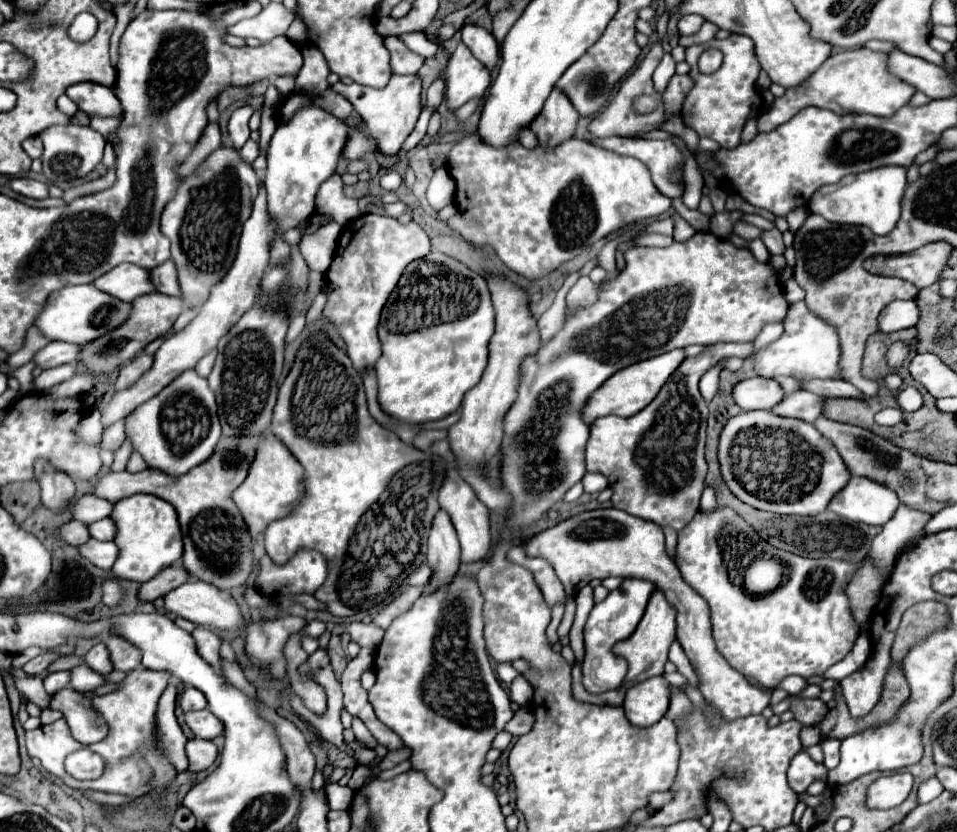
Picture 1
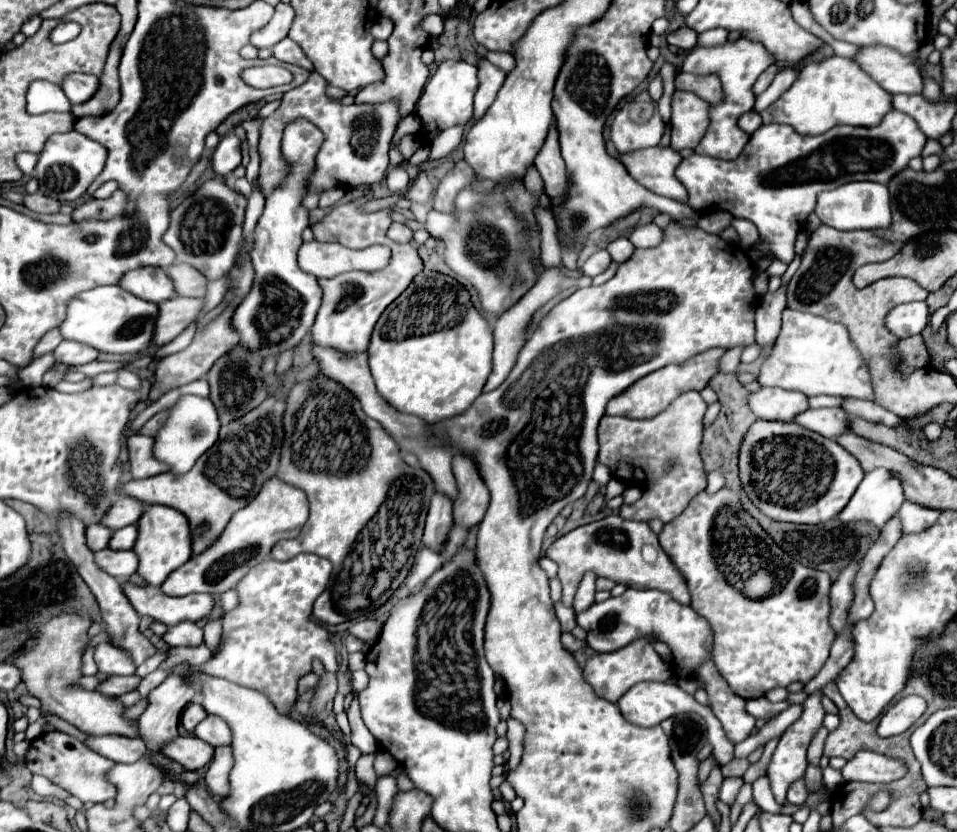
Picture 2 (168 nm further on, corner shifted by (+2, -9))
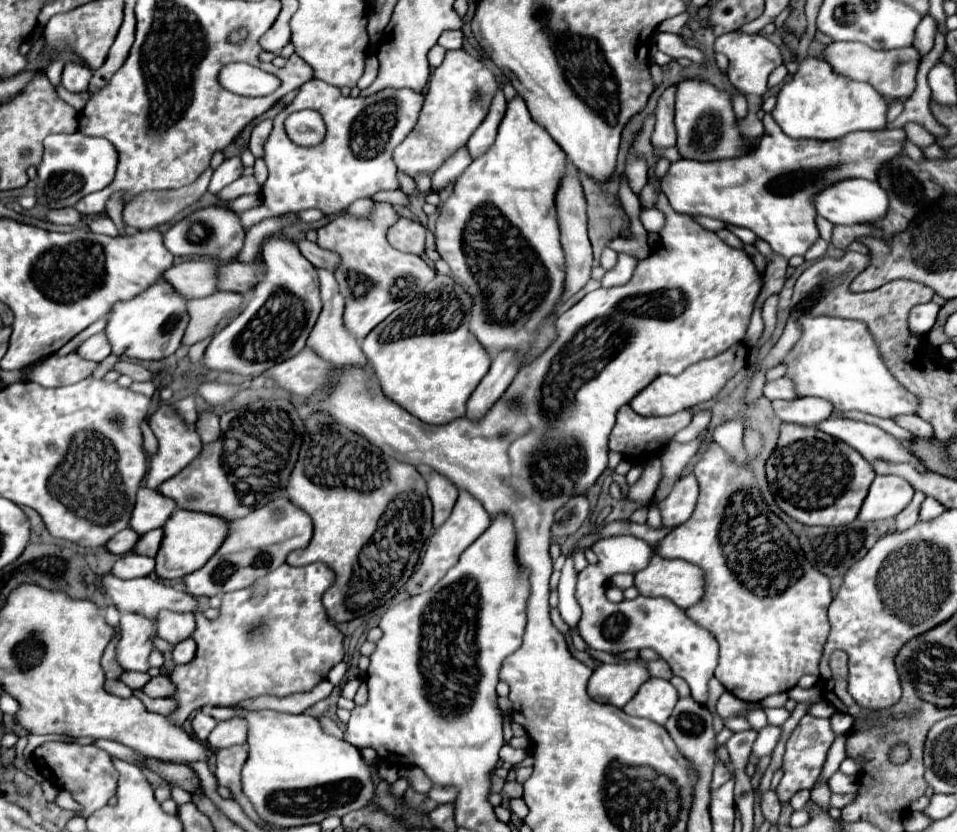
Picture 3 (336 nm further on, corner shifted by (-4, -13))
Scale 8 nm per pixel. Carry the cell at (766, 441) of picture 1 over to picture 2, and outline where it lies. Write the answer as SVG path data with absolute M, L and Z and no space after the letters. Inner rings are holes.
M756 420L738 454L740 484L762 514L778 522L822 524L842 512L864 472L858 460L840 444L796 422Z

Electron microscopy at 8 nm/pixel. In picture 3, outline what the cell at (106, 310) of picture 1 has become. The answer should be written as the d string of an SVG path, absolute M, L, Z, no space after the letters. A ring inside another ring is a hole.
M158 280L136 298L114 304L104 330L112 344L112 352L136 360L160 360L174 354L182 344L182 336L190 318L186 314L186 302L188 300L182 298L182 294L178 294L170 282Z

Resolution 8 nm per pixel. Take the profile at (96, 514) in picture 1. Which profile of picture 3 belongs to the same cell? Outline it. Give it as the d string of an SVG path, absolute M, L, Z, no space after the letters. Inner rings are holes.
M140 486L138 496L136 496L136 506L132 512L132 520L130 520L130 528L138 532L140 536L154 528L162 528L174 510L176 510L174 500L162 496L158 490Z

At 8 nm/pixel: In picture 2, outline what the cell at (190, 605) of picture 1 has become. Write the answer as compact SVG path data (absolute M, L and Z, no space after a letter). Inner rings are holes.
M126 582L122 588L140 616L152 616L166 626L174 626L176 622L184 620L200 622L208 618L214 608L214 598L210 594L188 594L182 598L170 598L154 586L140 588Z

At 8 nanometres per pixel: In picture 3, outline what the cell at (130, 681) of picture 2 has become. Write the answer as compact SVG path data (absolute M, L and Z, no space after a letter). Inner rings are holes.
M156 676L142 690L152 698L158 698L158 696L166 698L166 696L172 696L176 692L176 686L172 684L172 680L168 676Z

